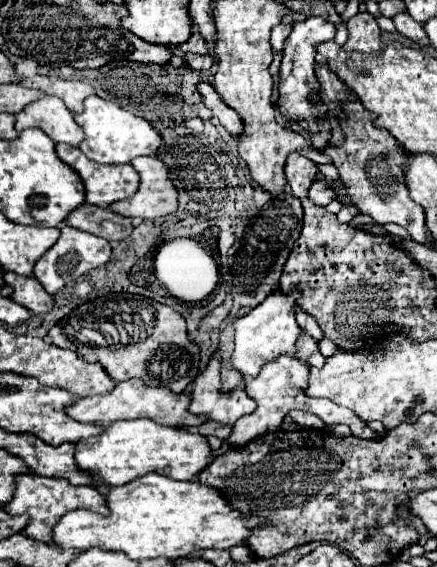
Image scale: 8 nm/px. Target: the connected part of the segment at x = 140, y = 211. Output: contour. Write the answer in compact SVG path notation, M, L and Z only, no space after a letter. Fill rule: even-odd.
M140 156L132 160L140 174L140 188L134 196L114 202L110 208L130 218L160 218L174 214L178 208L178 192L168 176L166 164L156 156Z

